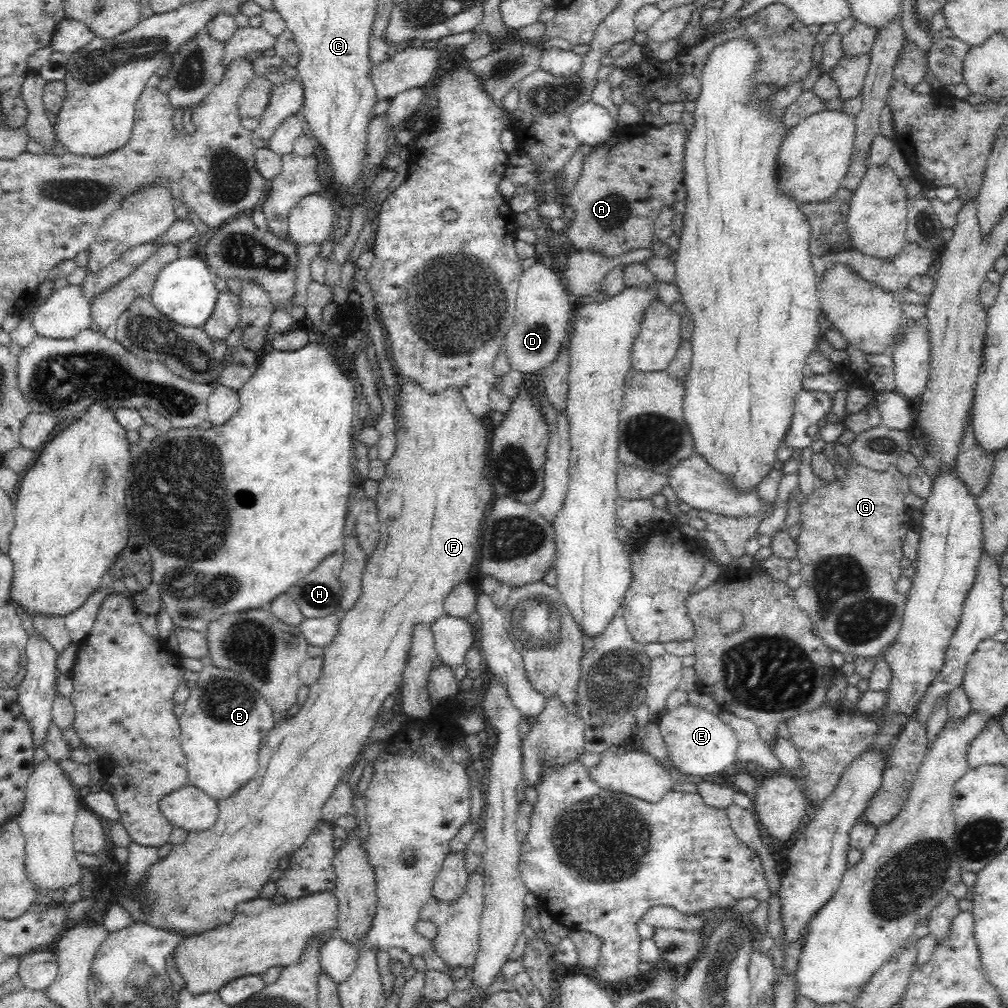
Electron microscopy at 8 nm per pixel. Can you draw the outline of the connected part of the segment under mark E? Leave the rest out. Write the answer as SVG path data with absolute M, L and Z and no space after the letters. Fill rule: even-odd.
M685 704L663 711L656 721L666 741L670 761L667 765L675 774L692 774L708 779L710 776L726 774L735 765L738 737L727 722L722 721L716 708L705 709L700 705Z

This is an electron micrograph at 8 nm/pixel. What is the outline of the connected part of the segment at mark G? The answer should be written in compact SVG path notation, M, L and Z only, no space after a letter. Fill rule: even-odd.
M854 460L850 462L850 468L846 468L847 475L842 479L834 480L829 487L817 485L811 495L803 502L800 507L799 517L799 535L794 538L797 545L796 555L801 563L802 583L800 587L794 590L794 598L802 613L814 624L820 638L829 646L831 650L840 650L844 655L852 654L855 657L876 656L881 650L898 636L905 614L907 595L901 595L898 592L896 584L901 577L900 561L904 558L903 543L906 535L911 532L912 524L911 511L913 510L904 503L904 495L908 494L910 487L908 477L904 476L899 470L896 463L890 465L888 470L878 472L866 466L858 464Z

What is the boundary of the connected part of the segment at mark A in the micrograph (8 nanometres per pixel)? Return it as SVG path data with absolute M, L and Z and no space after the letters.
M682 121L666 122L666 125L658 127L646 123L624 125L624 130L626 134L613 132L606 142L593 146L581 162L582 170L570 196L562 201L574 211L574 217L566 223L564 233L572 240L576 249L602 251L613 257L634 249L651 248L655 236L654 224L662 210L685 201L683 153L687 128Z

